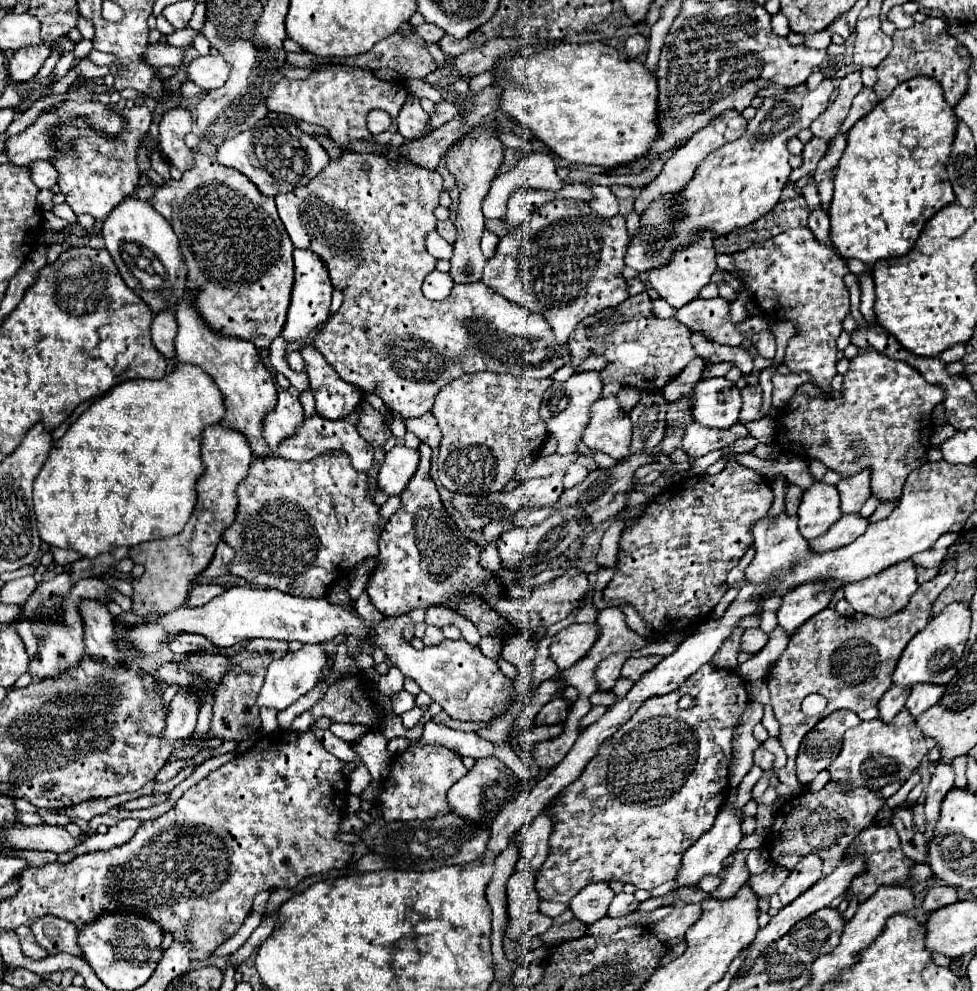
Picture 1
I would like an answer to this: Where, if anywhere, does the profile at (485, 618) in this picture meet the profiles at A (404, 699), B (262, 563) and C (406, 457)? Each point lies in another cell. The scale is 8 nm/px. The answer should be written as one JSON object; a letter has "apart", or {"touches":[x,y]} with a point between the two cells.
{"A":"apart","B":{"touches":[378,538]},"C":{"touches":[414,473]}}

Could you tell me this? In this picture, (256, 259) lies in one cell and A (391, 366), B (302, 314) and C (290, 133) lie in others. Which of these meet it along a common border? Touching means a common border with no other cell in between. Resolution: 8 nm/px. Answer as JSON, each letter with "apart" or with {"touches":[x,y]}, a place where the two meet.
{"A":{"touches":[283,224]},"B":{"touches":[291,292]},"C":{"touches":[245,177]}}

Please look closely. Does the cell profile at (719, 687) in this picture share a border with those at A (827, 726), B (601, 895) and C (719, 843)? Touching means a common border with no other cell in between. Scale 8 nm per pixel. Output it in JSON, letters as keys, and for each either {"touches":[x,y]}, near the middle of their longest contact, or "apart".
{"A":"apart","B":{"touches":[587,886]},"C":{"touches":[697,840]}}

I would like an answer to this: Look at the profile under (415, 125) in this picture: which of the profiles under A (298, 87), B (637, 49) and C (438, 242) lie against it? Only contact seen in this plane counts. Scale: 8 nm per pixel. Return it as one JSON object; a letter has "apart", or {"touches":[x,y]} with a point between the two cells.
{"A":{"touches":[399,112]},"B":"apart","C":"apart"}

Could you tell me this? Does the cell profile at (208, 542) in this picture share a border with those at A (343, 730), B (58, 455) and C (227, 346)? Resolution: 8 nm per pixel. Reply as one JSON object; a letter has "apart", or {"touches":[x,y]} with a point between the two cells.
{"A":"apart","B":{"touches":[195,489]},"C":{"touches":[242,436]}}

